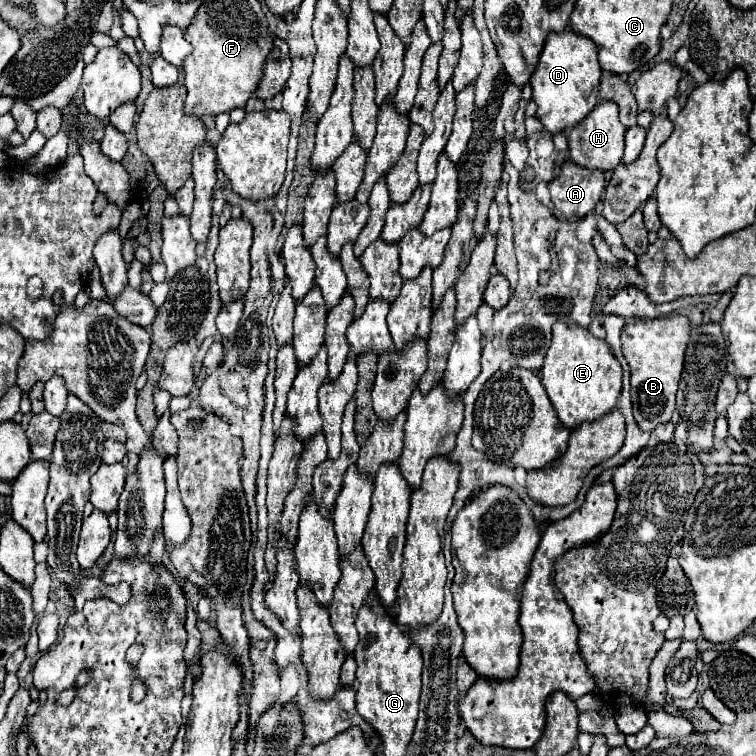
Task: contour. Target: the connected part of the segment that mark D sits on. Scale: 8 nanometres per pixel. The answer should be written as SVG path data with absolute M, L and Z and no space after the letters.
M573 30L549 34L529 82L533 88L533 100L537 104L537 118L545 130L557 134L579 124L579 120L583 120L597 104L599 80L601 66L597 62L597 46L593 40Z

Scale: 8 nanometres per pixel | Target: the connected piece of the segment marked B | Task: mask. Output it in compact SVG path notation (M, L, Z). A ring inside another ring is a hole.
M671 314L665 318L629 318L621 332L623 342L623 356L631 368L631 400L633 400L633 414L637 424L645 430L655 430L659 424L665 424L671 420L671 414L675 410L675 392L679 386L679 378L683 372L683 360L685 350L691 336L691 322L687 316Z

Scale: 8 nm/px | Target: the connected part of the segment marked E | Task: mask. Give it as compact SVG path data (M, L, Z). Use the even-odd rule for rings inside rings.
M553 324L553 342L545 354L541 382L549 394L561 424L569 430L591 422L615 408L621 392L621 364L605 340L595 338L579 324Z

